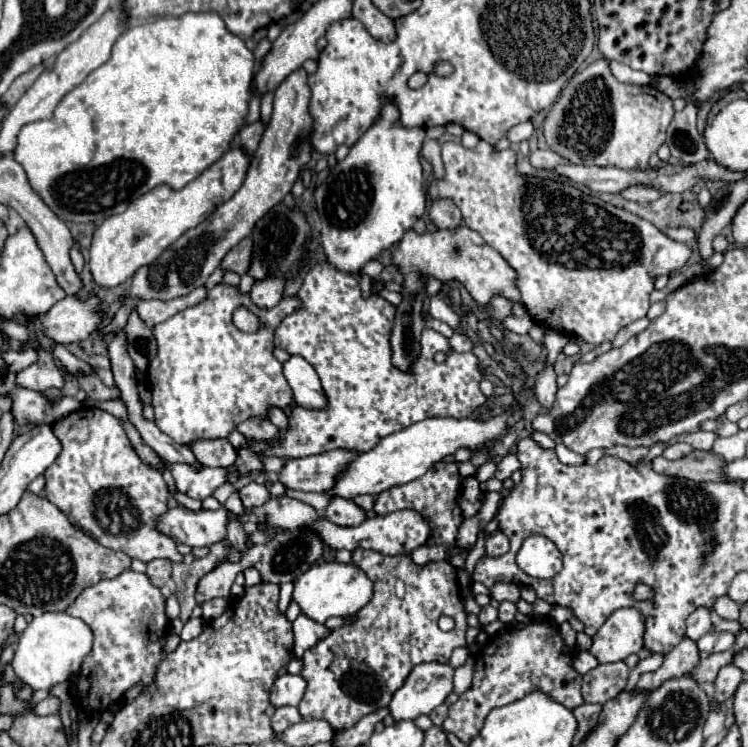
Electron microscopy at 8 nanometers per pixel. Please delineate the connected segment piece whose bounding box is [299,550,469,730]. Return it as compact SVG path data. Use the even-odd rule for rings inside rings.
M355 550L351 562L359 566L367 578L373 582L373 598L367 606L363 606L355 616L357 622L345 624L329 632L327 638L319 640L313 648L303 654L303 670L301 676L307 682L305 696L299 704L299 712L303 720L325 720L333 730L343 730L355 726L363 716L375 712L375 708L385 708L391 702L395 690L399 690L413 670L415 664L423 662L449 662L449 656L455 648L465 646L467 632L467 612L461 600L457 570L441 560L429 562L425 566L415 564L409 556L387 556L375 550ZM439 616L451 616L455 620L455 628L449 632L441 632L437 626Z

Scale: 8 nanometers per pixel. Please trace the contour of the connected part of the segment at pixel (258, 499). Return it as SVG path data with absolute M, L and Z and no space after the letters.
M249 482L247 486L243 486L239 490L239 496L241 496L241 502L243 502L245 508L261 506L261 504L265 504L271 498L269 490L263 484L257 484L257 482Z

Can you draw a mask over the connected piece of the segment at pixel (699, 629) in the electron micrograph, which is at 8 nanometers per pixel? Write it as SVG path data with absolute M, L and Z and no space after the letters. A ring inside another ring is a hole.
M697 608L691 618L687 618L687 638L699 640L701 636L709 634L713 630L711 624L711 610L709 608Z

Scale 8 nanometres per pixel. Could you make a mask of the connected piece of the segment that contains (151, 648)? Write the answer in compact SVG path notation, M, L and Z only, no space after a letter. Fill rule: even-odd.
M125 570L111 580L101 580L83 590L67 608L67 614L81 618L93 632L93 648L81 672L73 678L75 700L85 714L107 710L139 682L143 682L145 688L155 682L159 662L167 656L165 638L169 618L165 614L165 596L147 574Z

